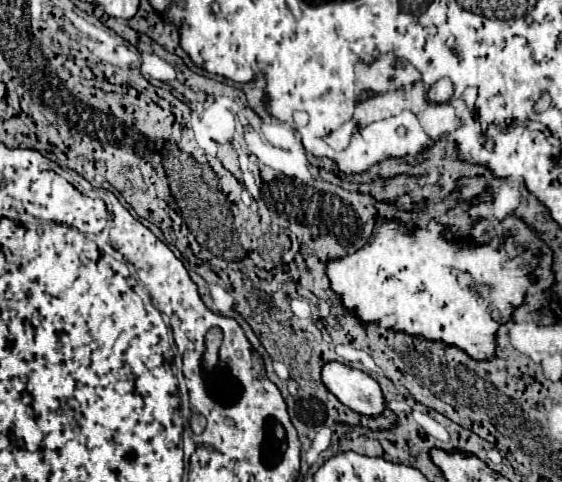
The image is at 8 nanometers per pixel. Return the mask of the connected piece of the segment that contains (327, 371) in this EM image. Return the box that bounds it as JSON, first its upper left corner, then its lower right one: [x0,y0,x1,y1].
[322,362,386,418]

